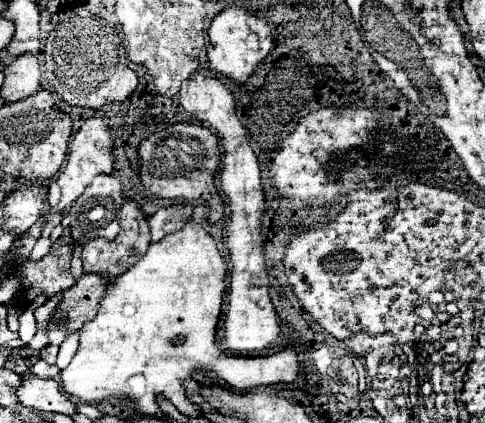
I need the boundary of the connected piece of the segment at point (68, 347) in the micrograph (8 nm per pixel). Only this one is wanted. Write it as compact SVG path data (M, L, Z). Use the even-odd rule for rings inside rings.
M81 330L74 332L73 334L66 337L66 339L62 342L61 346L59 346L56 366L62 370L66 368L72 357L74 356L77 347L78 347L78 339Z

